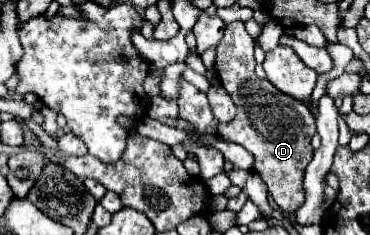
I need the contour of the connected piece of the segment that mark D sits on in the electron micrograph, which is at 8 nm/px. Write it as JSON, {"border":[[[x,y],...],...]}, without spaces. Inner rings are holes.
{"border":[[[242,22],[226,24],[224,38],[216,52],[216,74],[238,108],[232,122],[218,124],[218,134],[230,142],[242,144],[254,156],[252,170],[262,176],[278,208],[286,214],[294,214],[306,200],[304,170],[314,154],[310,138],[316,134],[316,120],[304,102],[280,92],[268,80],[256,78],[254,38],[246,32]]]}

